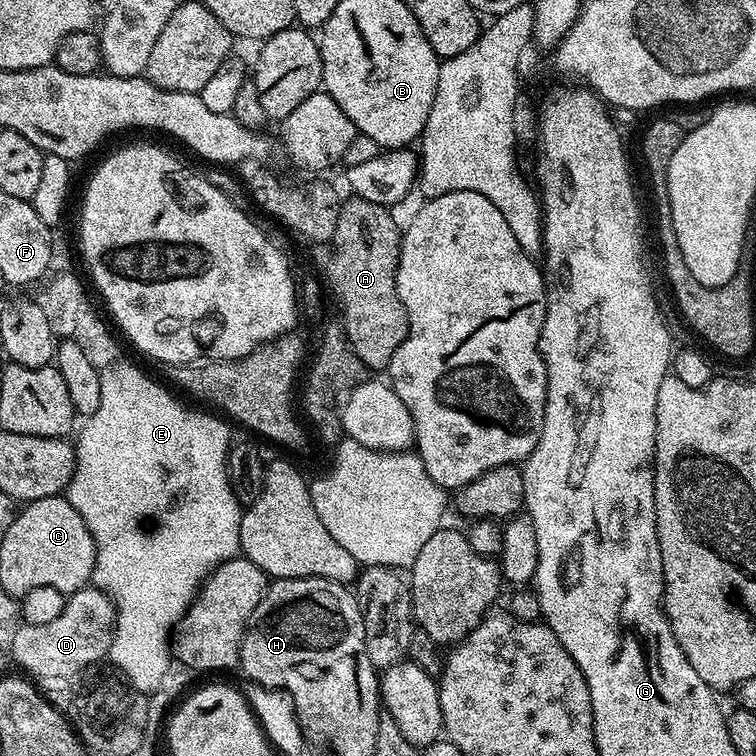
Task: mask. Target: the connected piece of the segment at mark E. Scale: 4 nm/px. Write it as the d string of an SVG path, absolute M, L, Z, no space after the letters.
M116 362L101 375L102 402L98 402L98 410L87 417L84 433L80 441L75 441L76 472L66 489L66 499L82 514L86 526L92 531L96 540L96 565L92 571L91 583L101 592L107 592L116 606L116 635L112 638L110 660L113 660L125 679L138 689L139 692L151 694L165 682L164 675L168 672L170 661L170 637L190 601L195 597L203 579L216 567L227 560L235 560L241 555L240 551L240 517L242 506L236 501L232 493L232 486L228 482L230 471L228 464L228 428L219 415L211 411L199 412L188 404L183 404L176 396L171 396L156 380L151 380L140 368L132 364Z

